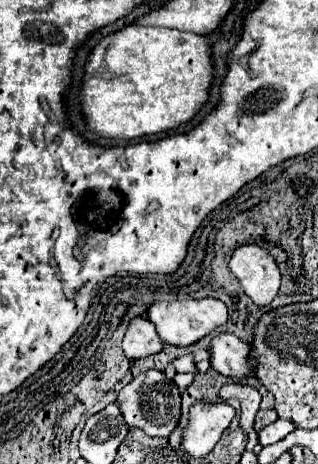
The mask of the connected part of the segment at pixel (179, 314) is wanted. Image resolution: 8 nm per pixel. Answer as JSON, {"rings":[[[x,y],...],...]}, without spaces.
{"rings":[[[201,298],[201,300],[175,300],[175,302],[155,302],[147,310],[147,318],[157,326],[157,334],[165,344],[173,346],[189,346],[203,336],[207,336],[211,330],[227,322],[225,304],[215,298]]]}

